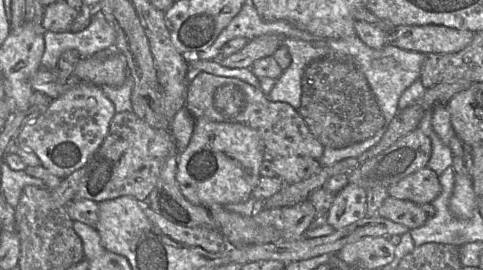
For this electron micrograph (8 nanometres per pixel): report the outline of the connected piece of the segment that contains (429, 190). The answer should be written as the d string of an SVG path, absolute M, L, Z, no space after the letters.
M425 167L388 187L392 198L409 200L418 205L431 204L441 193L439 176Z

